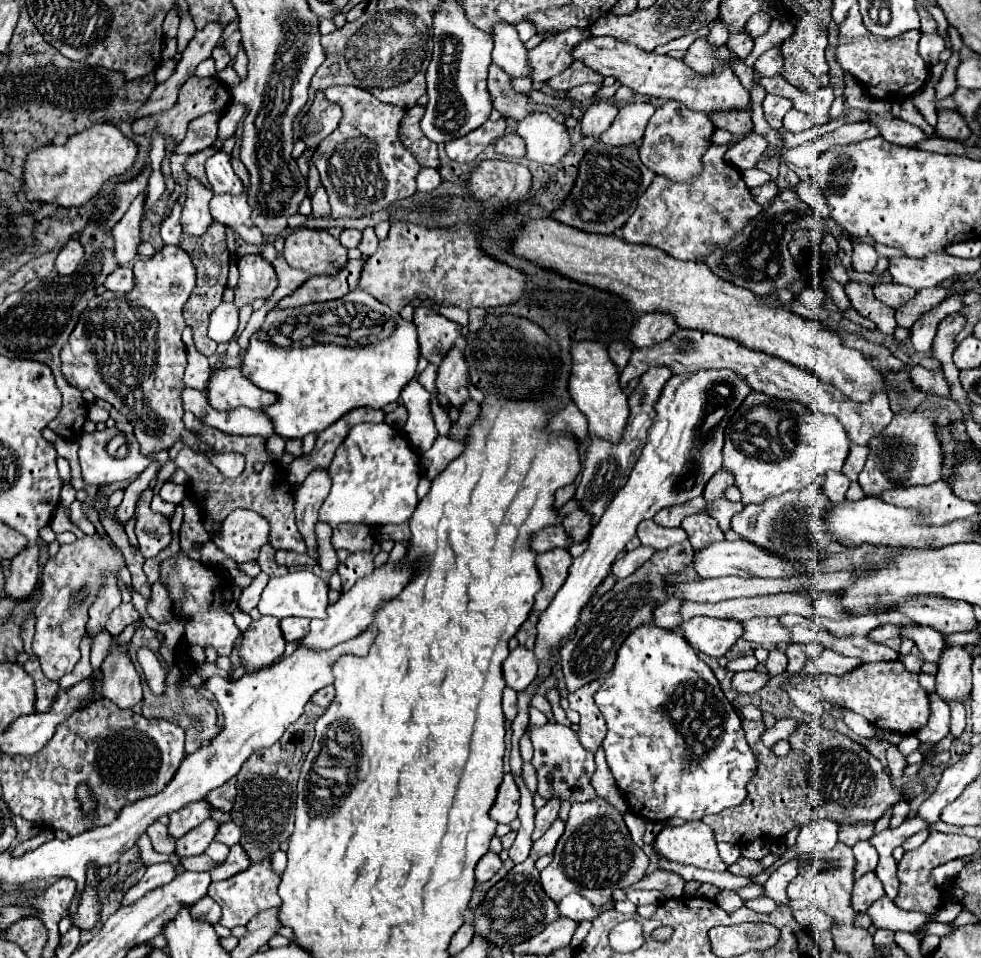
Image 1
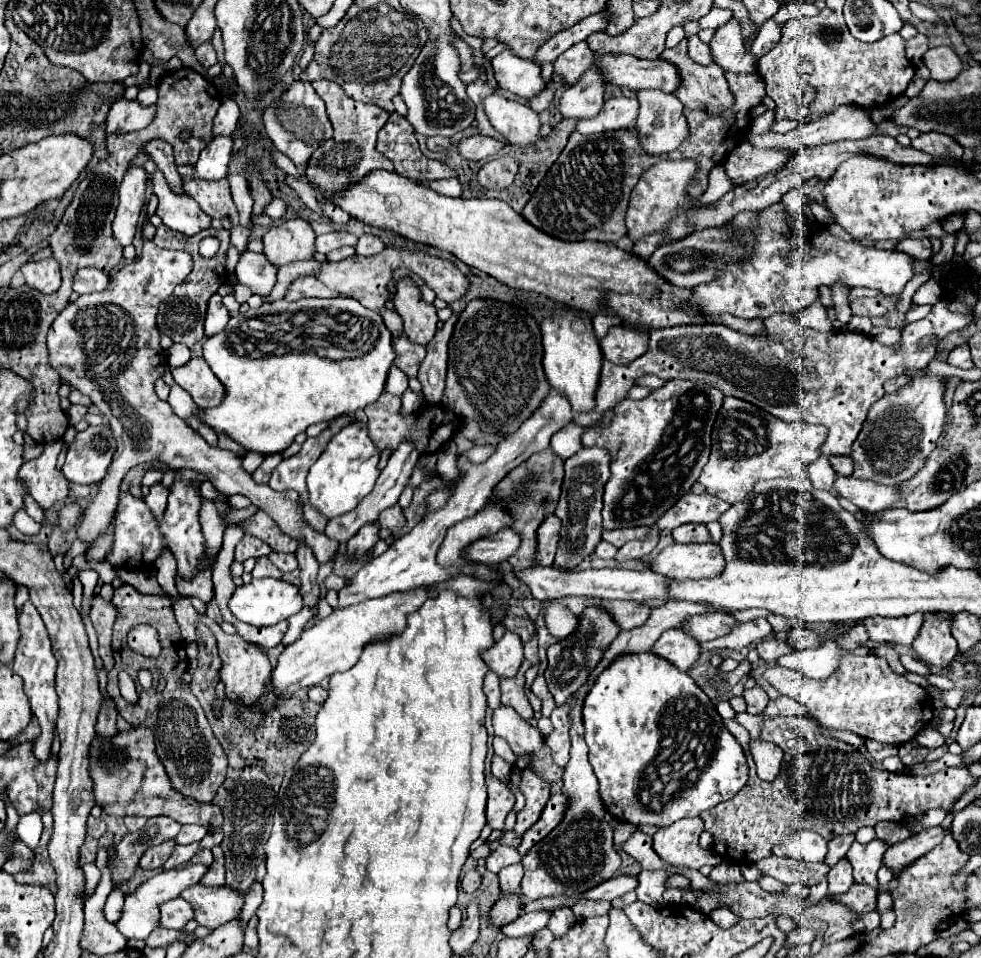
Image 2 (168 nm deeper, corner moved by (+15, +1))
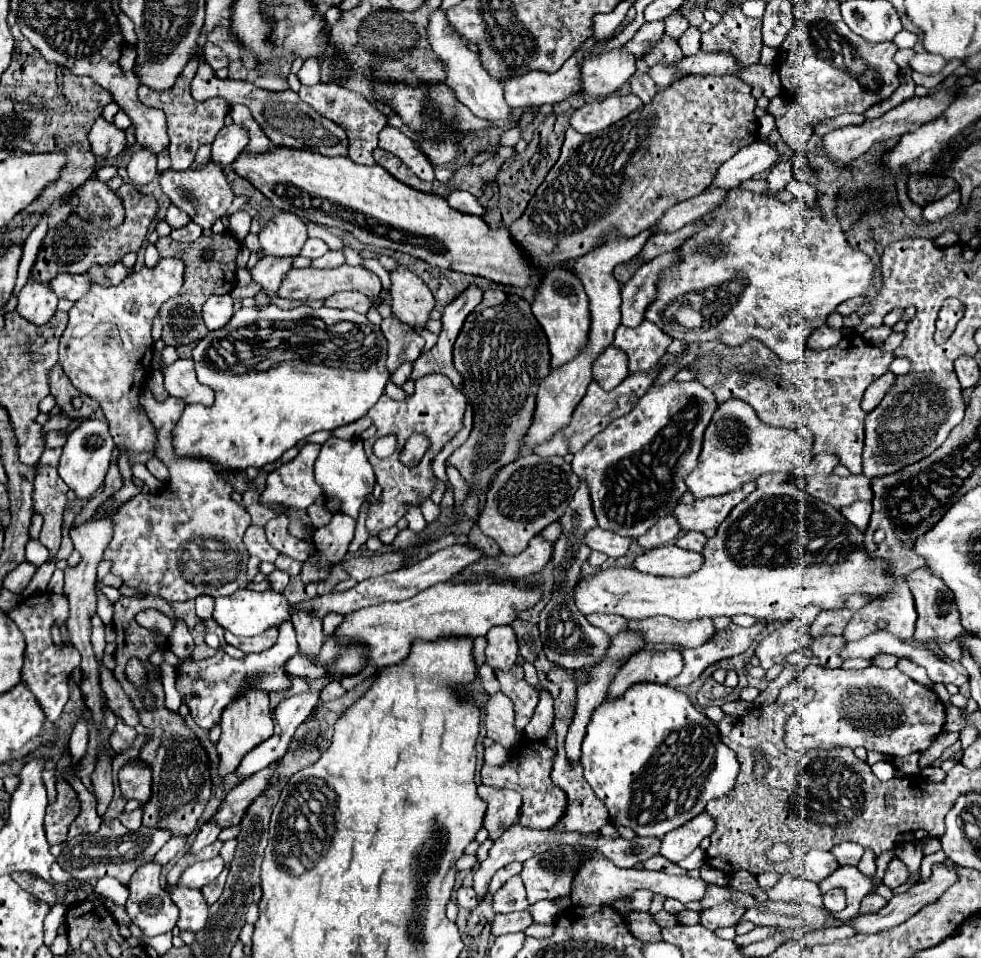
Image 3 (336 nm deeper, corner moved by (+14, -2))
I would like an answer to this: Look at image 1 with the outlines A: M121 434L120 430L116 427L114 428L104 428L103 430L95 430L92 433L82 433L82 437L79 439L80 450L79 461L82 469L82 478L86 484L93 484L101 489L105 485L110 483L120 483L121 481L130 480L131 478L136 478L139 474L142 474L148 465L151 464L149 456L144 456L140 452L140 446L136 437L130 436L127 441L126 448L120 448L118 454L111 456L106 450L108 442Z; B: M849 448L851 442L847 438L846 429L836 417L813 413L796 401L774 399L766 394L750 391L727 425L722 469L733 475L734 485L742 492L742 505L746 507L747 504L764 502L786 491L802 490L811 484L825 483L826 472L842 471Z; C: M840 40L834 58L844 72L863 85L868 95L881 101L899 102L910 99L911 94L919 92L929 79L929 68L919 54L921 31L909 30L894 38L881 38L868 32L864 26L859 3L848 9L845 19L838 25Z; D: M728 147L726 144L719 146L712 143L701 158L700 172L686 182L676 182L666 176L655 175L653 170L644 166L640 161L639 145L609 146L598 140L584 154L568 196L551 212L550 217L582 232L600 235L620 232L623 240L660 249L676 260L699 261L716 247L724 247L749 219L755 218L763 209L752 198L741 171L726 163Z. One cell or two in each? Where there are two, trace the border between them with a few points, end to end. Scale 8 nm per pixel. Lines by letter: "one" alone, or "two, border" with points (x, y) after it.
A: one
B: one
C: one
D: two, border (655, 175), (637, 200), (635, 210), (623, 224), (620, 231)

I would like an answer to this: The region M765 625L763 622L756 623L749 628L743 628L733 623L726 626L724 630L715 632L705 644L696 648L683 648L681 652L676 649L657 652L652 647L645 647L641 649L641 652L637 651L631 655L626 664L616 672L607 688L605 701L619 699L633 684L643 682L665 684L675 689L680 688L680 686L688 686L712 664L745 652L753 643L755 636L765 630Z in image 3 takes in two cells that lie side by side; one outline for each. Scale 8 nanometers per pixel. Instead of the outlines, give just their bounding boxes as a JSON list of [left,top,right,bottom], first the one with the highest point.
[[665,622,765,689],[605,647,683,701]]

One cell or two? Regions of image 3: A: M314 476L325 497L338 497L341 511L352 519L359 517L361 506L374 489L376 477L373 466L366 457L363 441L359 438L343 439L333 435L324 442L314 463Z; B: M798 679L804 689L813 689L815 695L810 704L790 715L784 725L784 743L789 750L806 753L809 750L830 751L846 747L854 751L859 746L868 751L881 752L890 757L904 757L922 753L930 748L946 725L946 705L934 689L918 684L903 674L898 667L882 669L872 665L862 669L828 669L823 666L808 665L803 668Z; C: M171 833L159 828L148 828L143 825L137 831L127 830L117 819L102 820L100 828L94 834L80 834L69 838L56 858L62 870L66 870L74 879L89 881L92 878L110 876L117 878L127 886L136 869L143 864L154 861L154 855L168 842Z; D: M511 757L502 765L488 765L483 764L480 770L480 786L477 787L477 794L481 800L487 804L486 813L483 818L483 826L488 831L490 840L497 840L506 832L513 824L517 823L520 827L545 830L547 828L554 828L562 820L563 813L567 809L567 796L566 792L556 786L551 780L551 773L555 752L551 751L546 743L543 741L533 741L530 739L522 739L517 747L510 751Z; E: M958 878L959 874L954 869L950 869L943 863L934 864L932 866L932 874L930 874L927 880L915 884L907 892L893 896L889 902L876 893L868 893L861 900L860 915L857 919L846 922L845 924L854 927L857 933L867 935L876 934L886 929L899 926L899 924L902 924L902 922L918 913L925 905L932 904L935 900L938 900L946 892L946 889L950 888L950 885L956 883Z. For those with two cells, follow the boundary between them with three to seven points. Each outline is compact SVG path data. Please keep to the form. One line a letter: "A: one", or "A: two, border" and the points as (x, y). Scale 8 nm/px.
A: one
B: one
C: one
D: two, border (482, 784), (493, 784), (496, 787), (513, 789), (519, 795), (521, 803), (517, 822)
E: two, border (888, 902), (873, 913), (862, 913), (860, 915)

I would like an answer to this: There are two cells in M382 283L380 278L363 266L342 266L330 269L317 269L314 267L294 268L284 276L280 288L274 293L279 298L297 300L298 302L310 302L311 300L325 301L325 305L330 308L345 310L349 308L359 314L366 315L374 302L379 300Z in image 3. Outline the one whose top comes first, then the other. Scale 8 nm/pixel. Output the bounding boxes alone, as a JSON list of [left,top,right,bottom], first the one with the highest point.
[[274,263,382,302],[325,291,375,315]]

